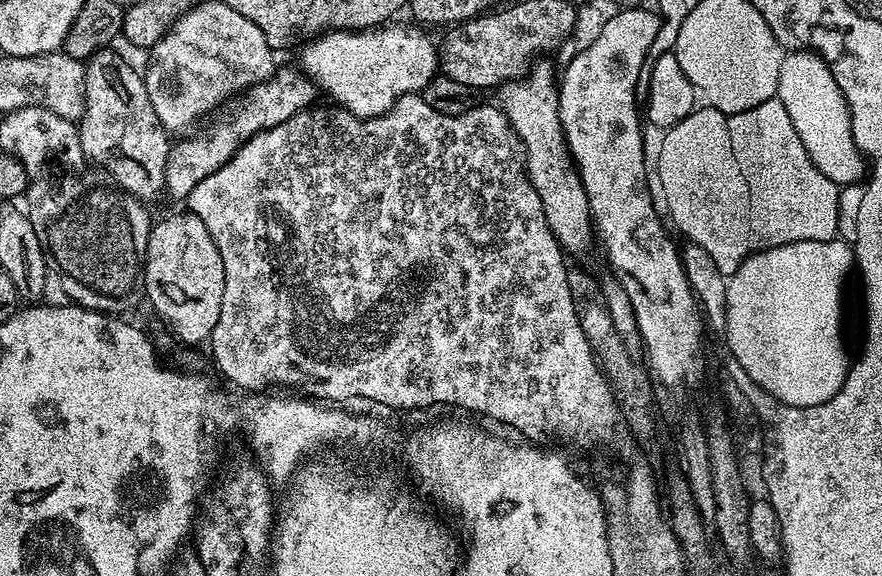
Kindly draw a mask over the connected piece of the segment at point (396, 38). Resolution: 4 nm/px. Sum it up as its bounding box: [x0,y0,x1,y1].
[299,23,440,118]

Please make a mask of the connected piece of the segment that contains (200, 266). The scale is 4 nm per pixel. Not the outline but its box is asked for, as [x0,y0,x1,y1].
[144,210,222,344]

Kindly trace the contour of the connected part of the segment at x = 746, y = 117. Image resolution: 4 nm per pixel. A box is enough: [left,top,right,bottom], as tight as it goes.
[727,97,841,245]

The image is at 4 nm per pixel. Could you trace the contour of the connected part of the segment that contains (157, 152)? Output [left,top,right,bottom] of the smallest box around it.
[78,50,170,202]

